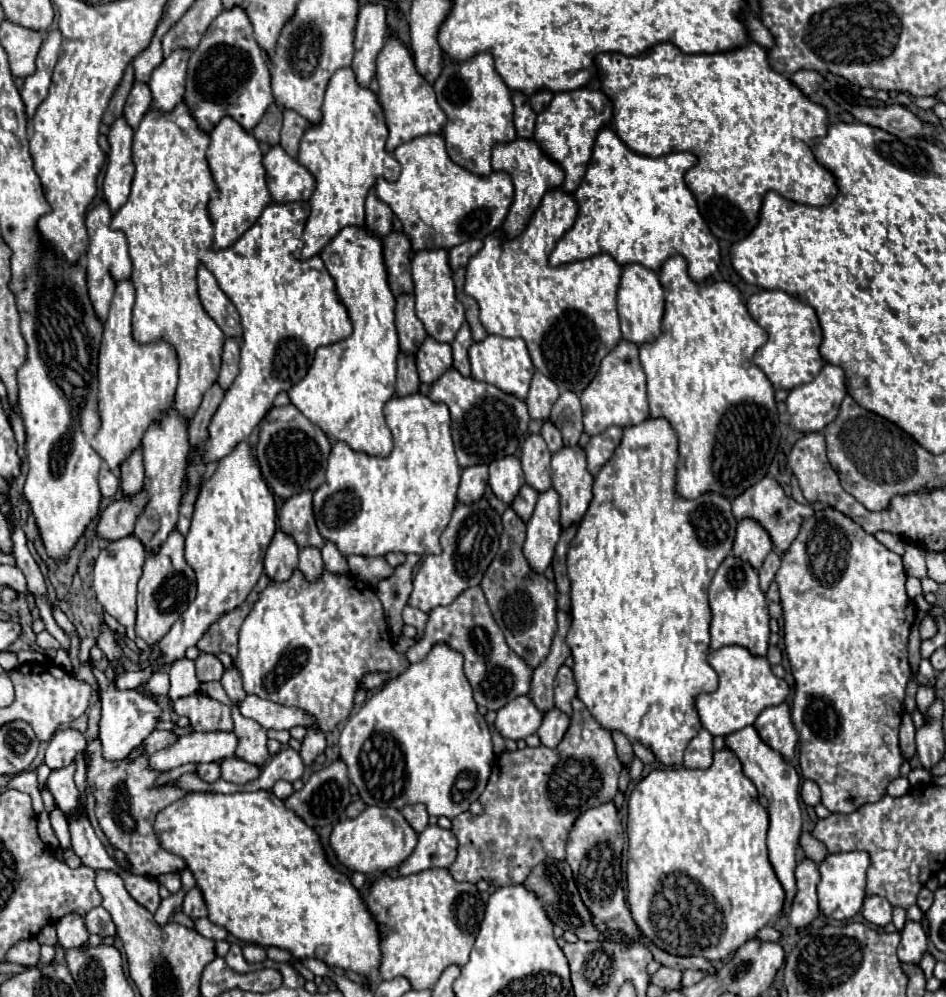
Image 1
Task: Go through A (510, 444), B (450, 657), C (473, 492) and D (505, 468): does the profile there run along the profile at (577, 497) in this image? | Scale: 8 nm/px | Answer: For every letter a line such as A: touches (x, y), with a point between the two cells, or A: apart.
A: apart
B: apart
C: apart
D: apart

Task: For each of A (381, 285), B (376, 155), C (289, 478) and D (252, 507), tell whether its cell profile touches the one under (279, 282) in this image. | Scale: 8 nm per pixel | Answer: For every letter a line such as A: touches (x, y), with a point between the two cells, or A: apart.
A: touches (335, 342)
B: touches (302, 235)
C: touches (265, 414)
D: touches (232, 449)

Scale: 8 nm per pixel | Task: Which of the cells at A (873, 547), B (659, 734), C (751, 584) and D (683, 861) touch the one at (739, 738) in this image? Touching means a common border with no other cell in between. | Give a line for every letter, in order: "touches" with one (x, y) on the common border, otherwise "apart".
A: touches (798, 772)
B: apart
C: apart
D: touches (771, 864)

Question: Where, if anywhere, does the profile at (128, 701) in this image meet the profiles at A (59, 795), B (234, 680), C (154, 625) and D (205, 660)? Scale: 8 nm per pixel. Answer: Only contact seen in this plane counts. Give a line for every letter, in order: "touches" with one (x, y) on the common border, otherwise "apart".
A: apart
B: apart
C: apart
D: apart

